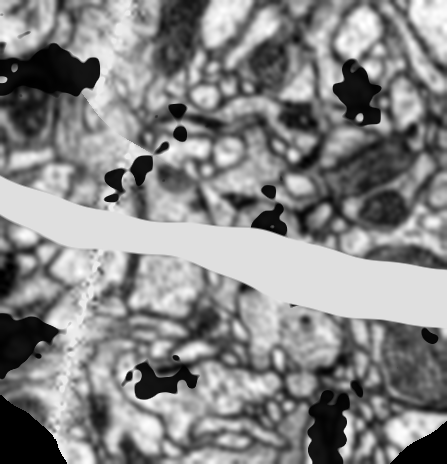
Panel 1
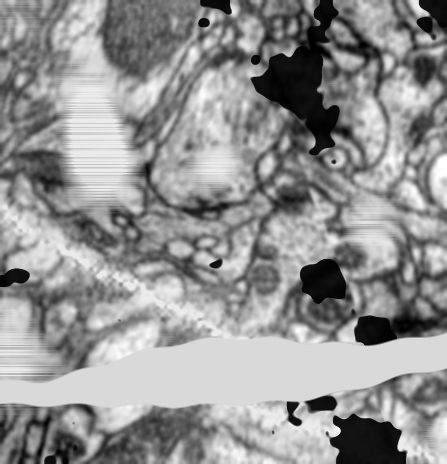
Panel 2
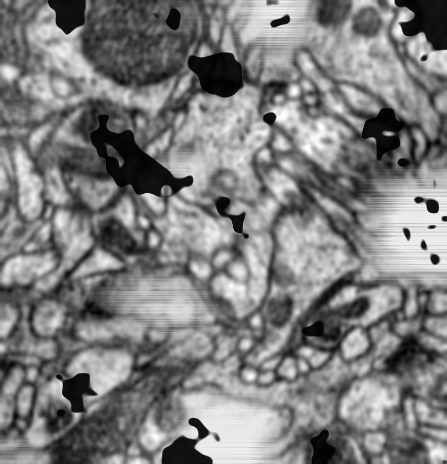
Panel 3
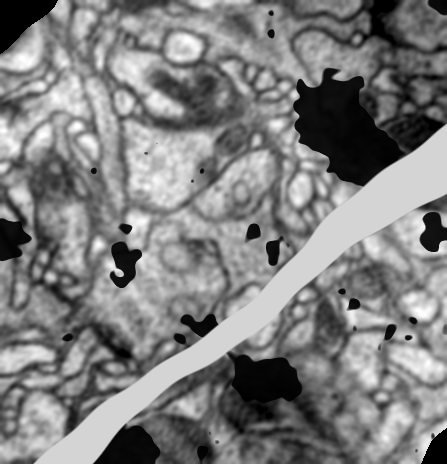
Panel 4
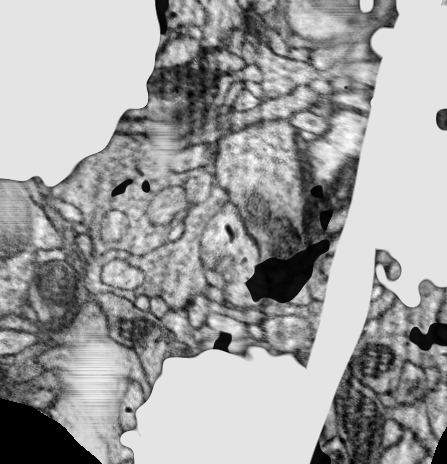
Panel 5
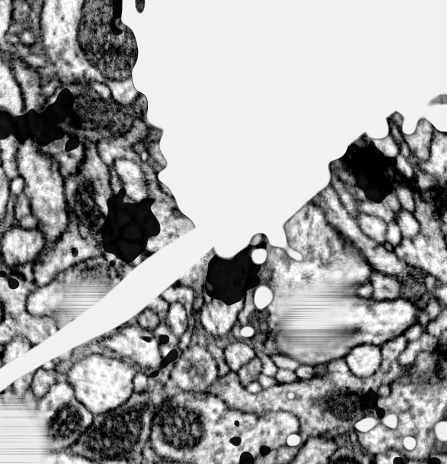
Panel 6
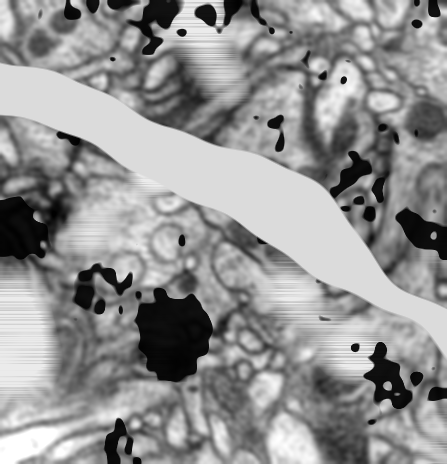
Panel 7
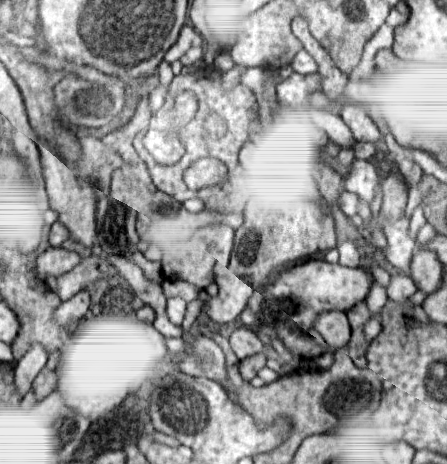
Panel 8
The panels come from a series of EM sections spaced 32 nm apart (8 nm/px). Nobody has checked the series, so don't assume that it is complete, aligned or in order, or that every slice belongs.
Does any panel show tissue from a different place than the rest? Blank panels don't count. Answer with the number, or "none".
none

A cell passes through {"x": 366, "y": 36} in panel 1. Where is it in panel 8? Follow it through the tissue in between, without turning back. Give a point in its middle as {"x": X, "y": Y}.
{"x": 53, "y": 262}

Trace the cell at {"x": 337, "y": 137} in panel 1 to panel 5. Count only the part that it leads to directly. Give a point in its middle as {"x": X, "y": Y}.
{"x": 92, "y": 319}

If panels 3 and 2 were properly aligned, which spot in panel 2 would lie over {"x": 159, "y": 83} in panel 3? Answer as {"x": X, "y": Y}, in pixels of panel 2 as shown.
{"x": 166, "y": 59}

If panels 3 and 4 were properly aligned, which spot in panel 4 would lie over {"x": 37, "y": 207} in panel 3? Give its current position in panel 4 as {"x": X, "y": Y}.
{"x": 391, "y": 412}

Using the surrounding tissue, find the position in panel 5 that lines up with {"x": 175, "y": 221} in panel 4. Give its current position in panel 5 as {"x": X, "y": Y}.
{"x": 210, "y": 188}

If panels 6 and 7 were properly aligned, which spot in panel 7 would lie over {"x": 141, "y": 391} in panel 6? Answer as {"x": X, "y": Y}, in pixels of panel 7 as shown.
{"x": 300, "y": 403}

